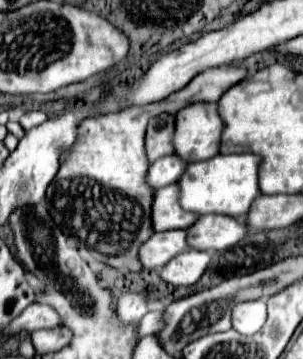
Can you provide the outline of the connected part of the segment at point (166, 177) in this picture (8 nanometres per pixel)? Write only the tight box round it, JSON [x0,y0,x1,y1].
[147,155,185,189]

